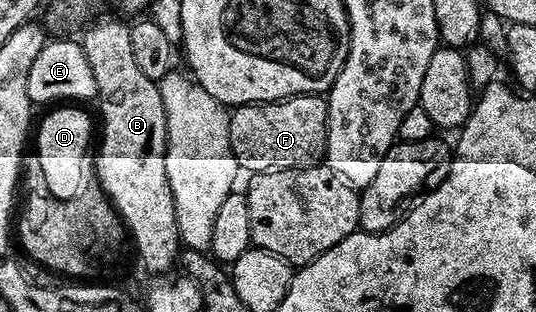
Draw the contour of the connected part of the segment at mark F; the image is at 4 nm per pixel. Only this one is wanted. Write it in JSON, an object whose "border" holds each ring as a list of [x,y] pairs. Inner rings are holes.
{"border":[[[324,94],[320,95],[291,95],[287,99],[277,99],[274,103],[246,103],[238,106],[229,117],[229,144],[233,150],[233,156],[237,158],[238,168],[249,170],[249,173],[263,171],[282,171],[292,167],[316,167],[325,159],[325,146],[327,145],[327,133],[329,132],[329,105]]]}

